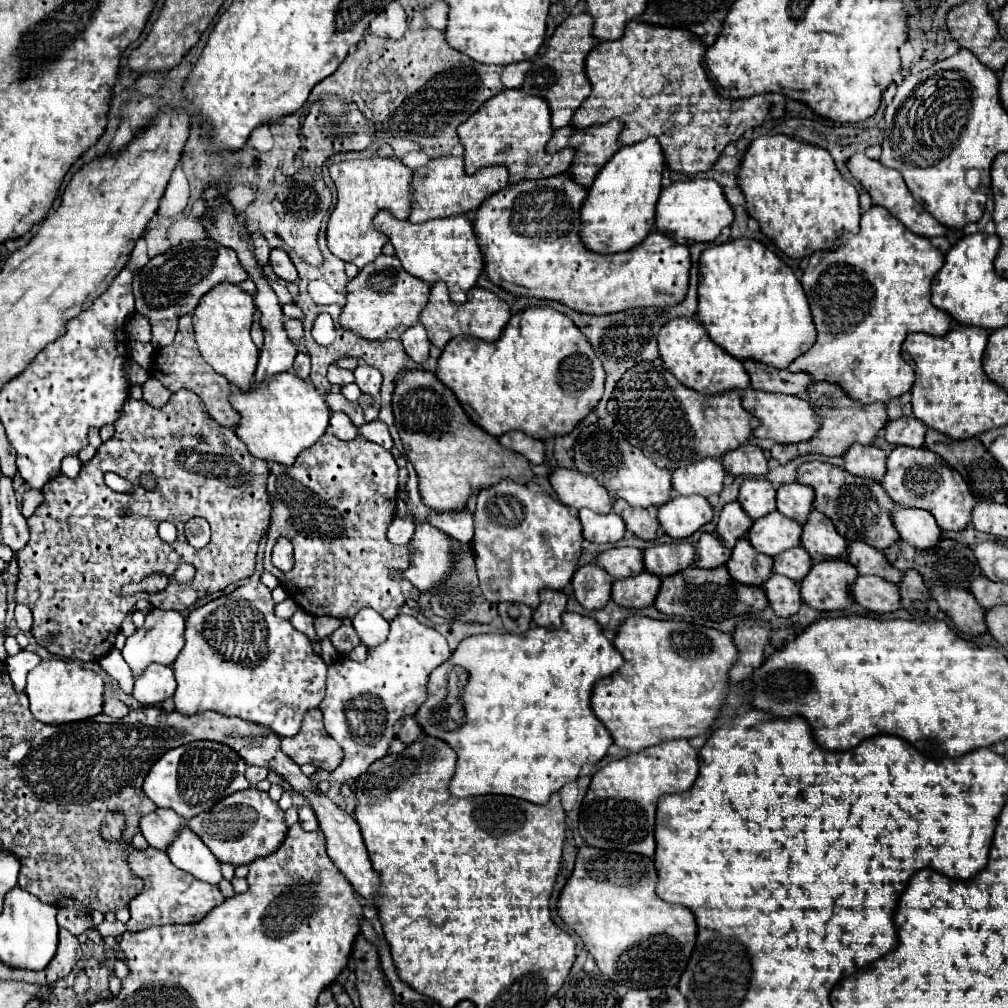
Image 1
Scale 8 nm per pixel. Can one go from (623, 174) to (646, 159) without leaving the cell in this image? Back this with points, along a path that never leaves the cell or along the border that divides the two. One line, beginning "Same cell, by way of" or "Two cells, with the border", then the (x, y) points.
Same cell, by way of (635, 166)

